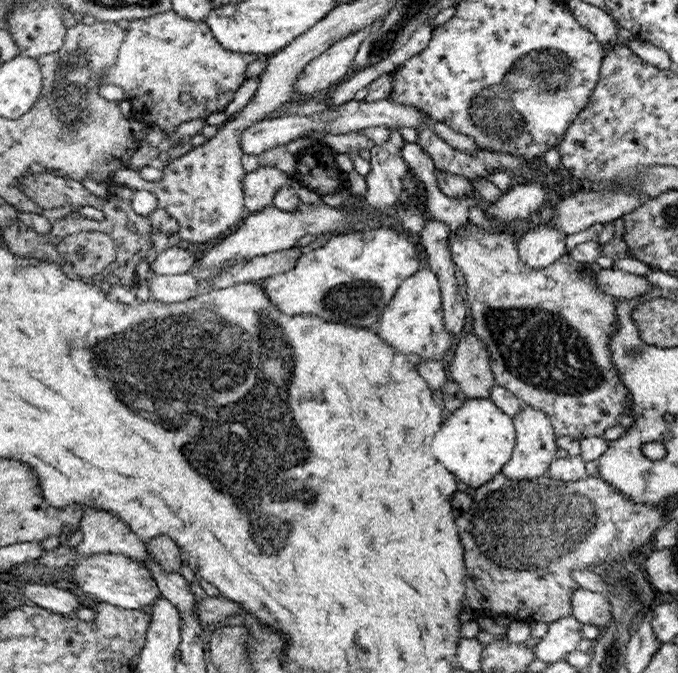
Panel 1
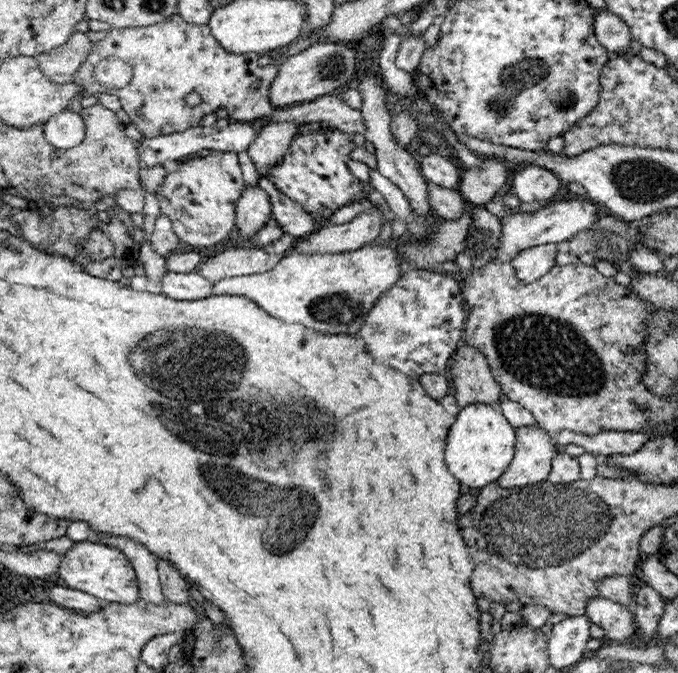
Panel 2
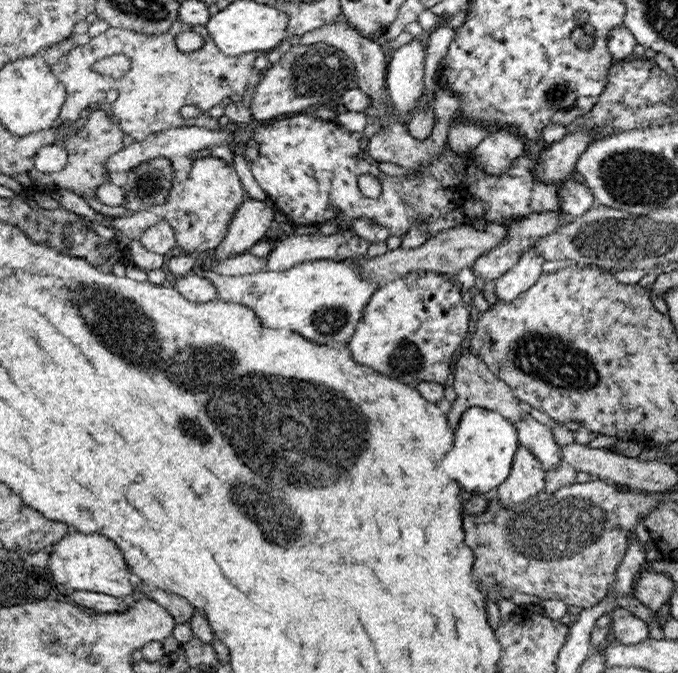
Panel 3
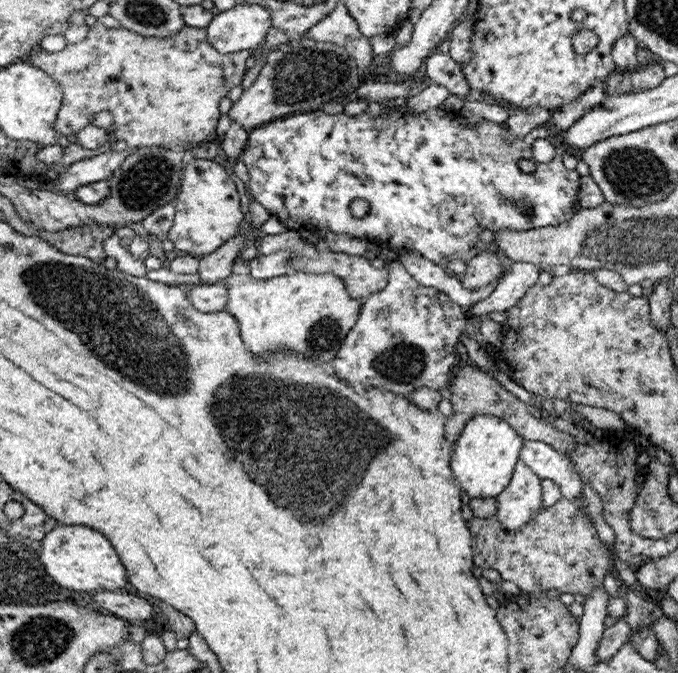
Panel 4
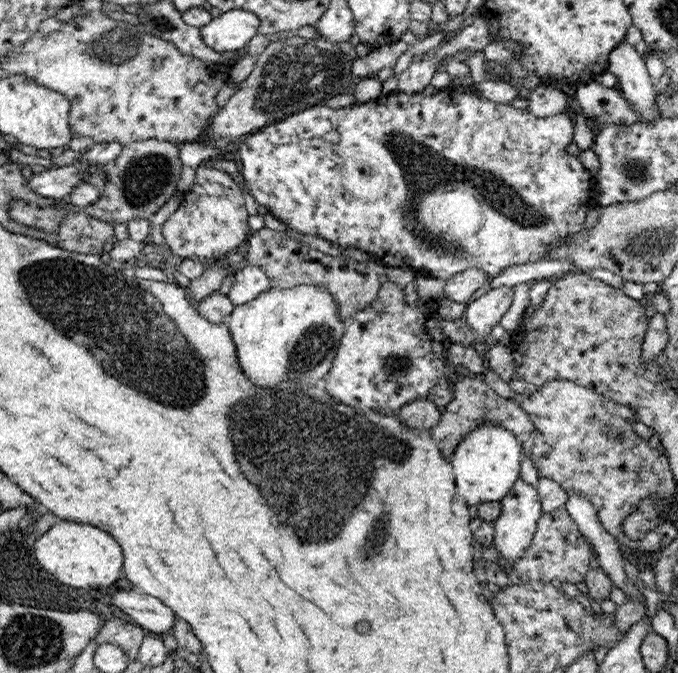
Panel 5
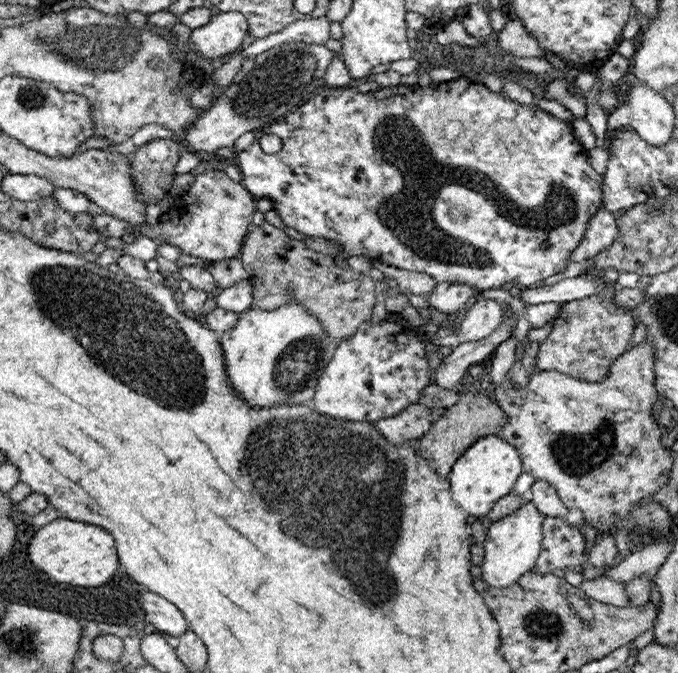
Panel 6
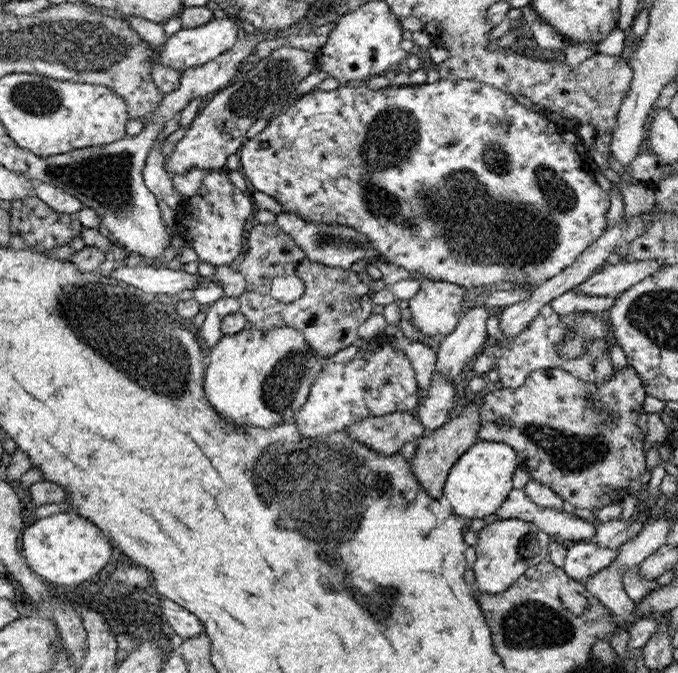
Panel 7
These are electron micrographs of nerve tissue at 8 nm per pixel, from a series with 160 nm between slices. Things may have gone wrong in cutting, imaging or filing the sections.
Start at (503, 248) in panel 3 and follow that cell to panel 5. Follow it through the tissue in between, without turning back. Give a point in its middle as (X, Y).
(462, 287)

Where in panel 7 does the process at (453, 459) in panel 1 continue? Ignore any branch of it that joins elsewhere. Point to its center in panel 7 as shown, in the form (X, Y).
(479, 484)

